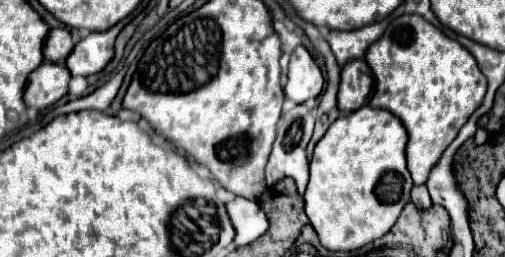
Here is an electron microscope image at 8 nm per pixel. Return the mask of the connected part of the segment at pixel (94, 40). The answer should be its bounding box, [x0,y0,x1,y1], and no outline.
[67,21,127,77]

